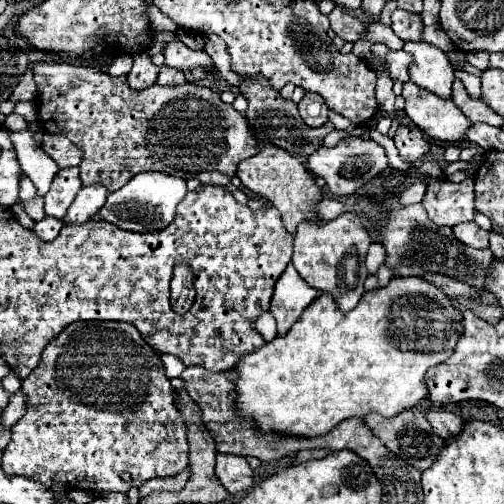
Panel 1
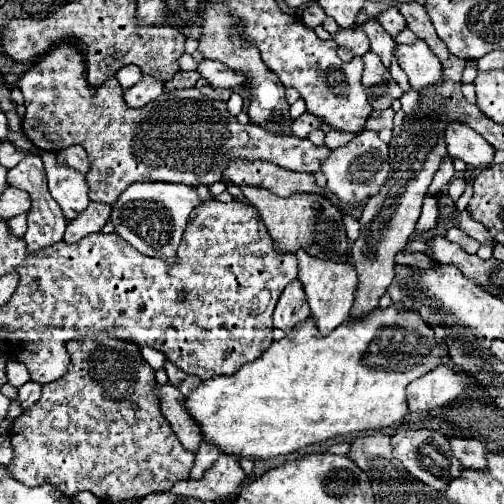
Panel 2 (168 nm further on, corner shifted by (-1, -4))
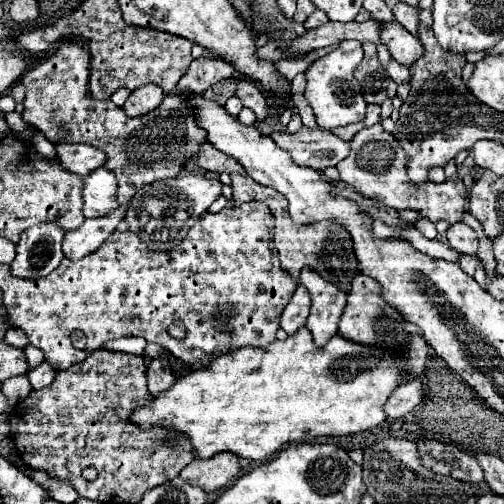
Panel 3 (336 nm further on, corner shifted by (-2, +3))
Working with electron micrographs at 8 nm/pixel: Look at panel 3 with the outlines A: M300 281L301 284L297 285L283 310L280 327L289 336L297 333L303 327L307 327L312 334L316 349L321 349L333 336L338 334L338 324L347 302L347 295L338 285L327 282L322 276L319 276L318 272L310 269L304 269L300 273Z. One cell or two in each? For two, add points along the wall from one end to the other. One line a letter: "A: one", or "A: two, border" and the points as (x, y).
A: two, border (302, 283), (308, 292), (310, 300), (309, 313), (305, 320), (306, 326)

